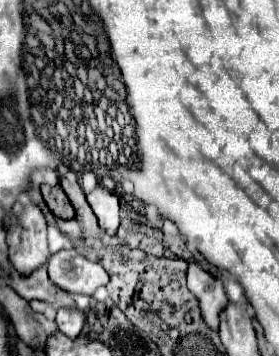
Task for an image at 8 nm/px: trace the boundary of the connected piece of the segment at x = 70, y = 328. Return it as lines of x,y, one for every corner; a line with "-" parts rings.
62,307
58,309
56,325
64,335
68,335
70,339
76,339
84,329
84,311
78,307
70,307
70,309

